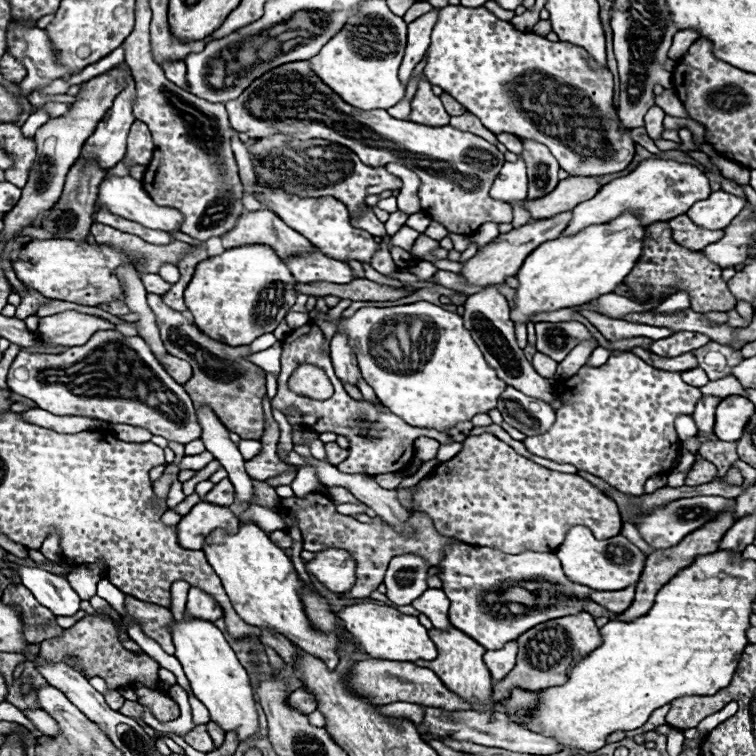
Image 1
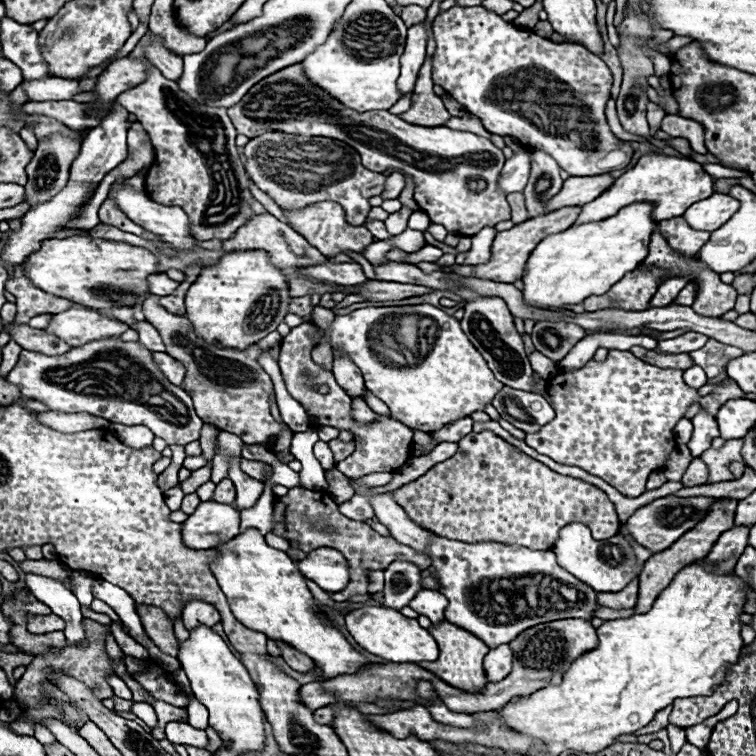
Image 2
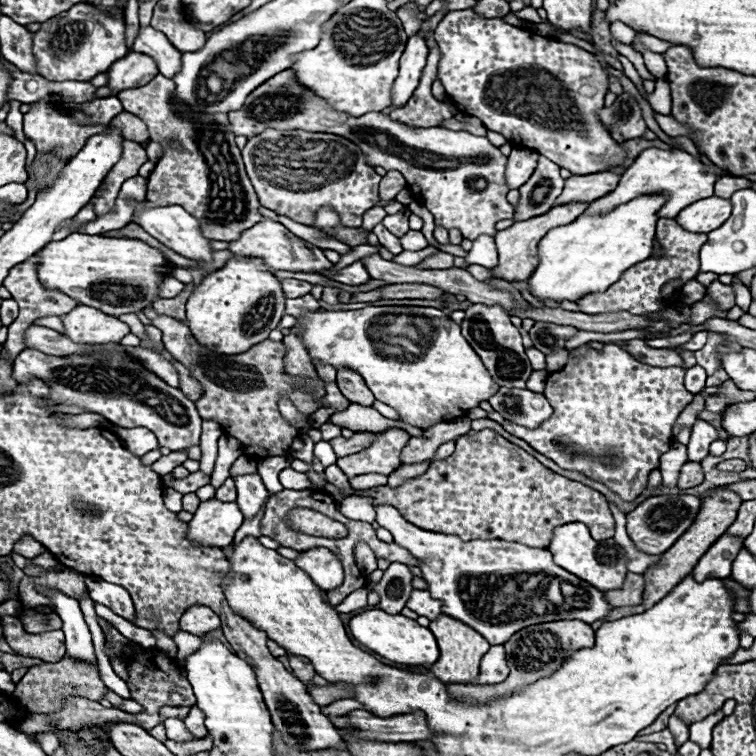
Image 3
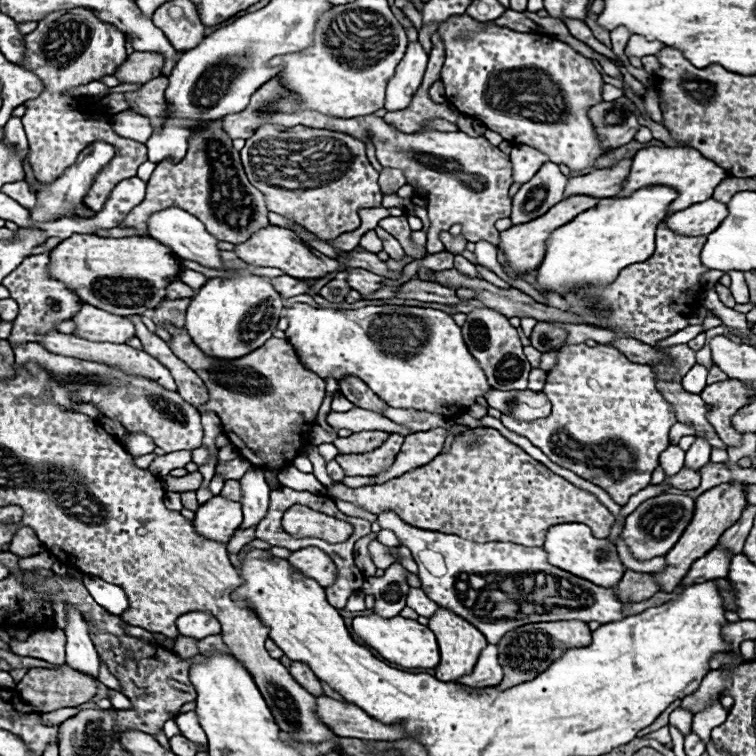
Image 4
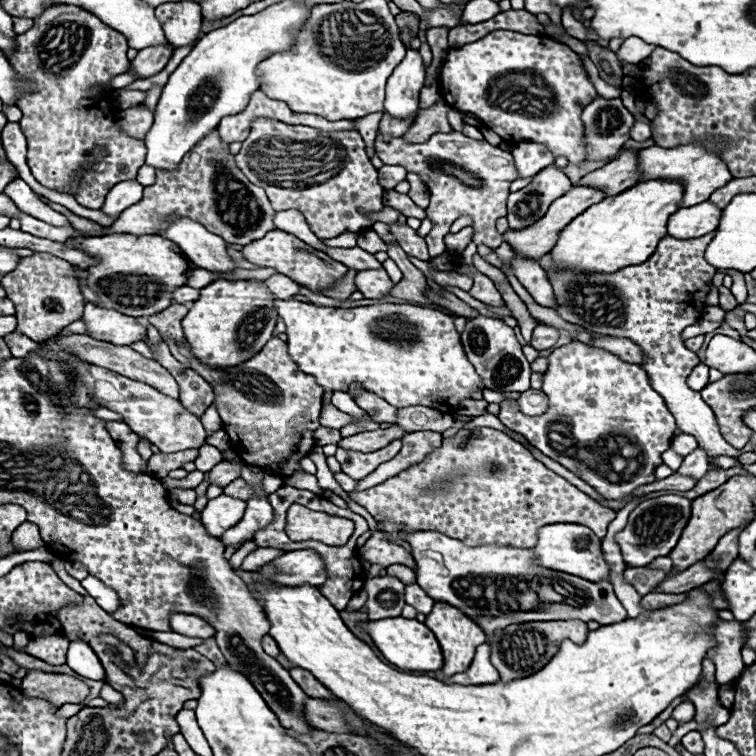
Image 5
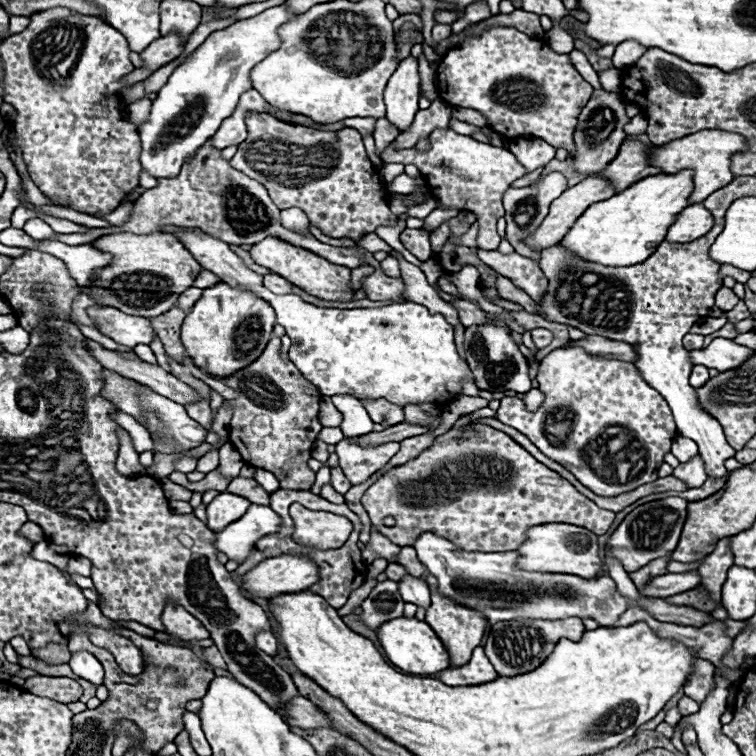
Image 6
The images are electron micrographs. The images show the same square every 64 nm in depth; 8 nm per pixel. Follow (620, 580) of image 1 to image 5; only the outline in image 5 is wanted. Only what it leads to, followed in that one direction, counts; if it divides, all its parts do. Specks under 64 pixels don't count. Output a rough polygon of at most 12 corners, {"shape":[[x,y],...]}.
{"shape":[[578,524],[544,526],[538,562],[610,580],[602,540]]}

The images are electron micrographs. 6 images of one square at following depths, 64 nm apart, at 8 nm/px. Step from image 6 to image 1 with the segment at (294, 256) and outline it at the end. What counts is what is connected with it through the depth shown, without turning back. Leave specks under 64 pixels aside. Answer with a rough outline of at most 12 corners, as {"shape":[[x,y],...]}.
{"shape":[[272,210],[242,212],[224,248],[264,242],[282,260],[312,250]]}

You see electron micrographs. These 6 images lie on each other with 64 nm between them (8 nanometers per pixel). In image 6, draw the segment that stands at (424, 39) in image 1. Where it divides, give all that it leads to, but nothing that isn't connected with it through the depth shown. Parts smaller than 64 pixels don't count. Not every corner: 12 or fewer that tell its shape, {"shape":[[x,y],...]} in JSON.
{"shape":[[414,56],[400,62],[384,92],[386,118],[402,132],[418,112]]}

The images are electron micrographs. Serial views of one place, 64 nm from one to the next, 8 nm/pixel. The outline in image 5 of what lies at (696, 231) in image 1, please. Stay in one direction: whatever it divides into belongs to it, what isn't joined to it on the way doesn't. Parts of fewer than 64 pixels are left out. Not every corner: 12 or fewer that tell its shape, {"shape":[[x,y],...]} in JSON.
{"shape":[[664,234],[616,274],[558,272],[556,312],[644,346],[678,428],[738,456],[686,378],[716,270],[712,234]]}

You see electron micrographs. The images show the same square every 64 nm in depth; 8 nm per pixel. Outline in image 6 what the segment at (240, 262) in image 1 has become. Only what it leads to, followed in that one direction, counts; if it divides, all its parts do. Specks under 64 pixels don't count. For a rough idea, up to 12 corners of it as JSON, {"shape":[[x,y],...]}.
{"shape":[[226,282],[182,324],[200,370],[234,374],[262,354],[276,314]]}

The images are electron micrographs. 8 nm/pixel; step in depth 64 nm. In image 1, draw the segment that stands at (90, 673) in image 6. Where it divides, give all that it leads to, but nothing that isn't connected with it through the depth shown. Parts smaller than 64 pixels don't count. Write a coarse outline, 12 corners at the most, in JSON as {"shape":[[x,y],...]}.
{"shape":[[18,566],[22,584],[54,616],[80,610],[68,580],[38,566]]}

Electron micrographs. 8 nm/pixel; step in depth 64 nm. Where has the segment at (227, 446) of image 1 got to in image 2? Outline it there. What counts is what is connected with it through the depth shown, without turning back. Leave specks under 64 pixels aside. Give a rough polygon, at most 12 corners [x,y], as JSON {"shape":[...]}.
{"shape":[[240,456],[230,460],[228,478],[236,486],[236,506],[250,508],[264,484],[240,470]]}

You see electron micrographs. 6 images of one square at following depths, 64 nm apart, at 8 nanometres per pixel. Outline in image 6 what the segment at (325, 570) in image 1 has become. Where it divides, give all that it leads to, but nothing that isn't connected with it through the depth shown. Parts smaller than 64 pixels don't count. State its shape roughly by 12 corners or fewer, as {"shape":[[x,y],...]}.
{"shape":[[308,556],[266,558],[242,576],[252,596],[306,590],[318,580]]}

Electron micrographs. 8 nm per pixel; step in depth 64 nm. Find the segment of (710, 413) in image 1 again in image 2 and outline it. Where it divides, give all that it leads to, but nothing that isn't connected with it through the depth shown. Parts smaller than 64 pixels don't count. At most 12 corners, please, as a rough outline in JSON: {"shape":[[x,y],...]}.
{"shape":[[704,408],[692,418],[688,448],[694,458],[718,436],[716,418]]}

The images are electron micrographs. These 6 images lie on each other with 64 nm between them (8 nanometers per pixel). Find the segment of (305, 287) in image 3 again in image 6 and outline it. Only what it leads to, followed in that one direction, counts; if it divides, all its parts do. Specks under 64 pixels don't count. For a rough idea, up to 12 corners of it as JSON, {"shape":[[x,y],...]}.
{"shape":[[266,274],[264,286],[274,294],[292,294],[292,282]]}

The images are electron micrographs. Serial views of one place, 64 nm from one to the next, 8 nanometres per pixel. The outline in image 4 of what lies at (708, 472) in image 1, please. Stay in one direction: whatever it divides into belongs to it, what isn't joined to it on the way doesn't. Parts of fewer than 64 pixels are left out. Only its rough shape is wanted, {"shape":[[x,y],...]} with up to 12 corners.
{"shape":[[683,467],[668,482],[679,490],[699,486],[699,472]]}

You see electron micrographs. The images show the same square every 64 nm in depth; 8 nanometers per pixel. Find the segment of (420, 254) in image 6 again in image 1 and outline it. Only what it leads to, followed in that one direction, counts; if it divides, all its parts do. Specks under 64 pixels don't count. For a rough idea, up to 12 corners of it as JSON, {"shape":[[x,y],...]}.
{"shape":[[404,212],[390,214],[386,222],[386,232],[396,234],[404,222]]}

